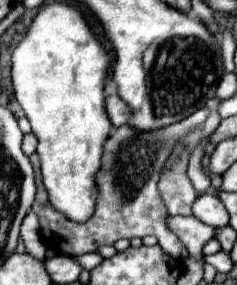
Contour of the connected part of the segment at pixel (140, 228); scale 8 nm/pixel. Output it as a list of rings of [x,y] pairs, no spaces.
[[[203,108],[173,126],[153,130],[153,132],[137,132],[129,124],[125,124],[121,128],[113,128],[109,140],[105,142],[103,166],[97,174],[99,198],[97,198],[95,214],[85,224],[71,222],[57,210],[53,210],[53,206],[47,200],[47,192],[41,184],[39,158],[37,158],[37,154],[31,154],[29,160],[35,170],[35,186],[37,186],[37,196],[35,196],[31,210],[39,216],[41,238],[43,238],[45,246],[53,248],[57,252],[63,250],[61,254],[67,254],[67,256],[81,256],[87,252],[95,252],[101,246],[113,246],[119,238],[131,240],[131,238],[143,238],[147,234],[153,234],[153,236],[157,236],[159,246],[171,258],[185,260],[189,256],[187,248],[183,246],[183,242],[179,242],[179,238],[175,234],[171,234],[171,230],[167,230],[169,214],[167,214],[167,208],[163,208],[163,200],[159,198],[157,182],[159,182],[159,172],[161,172],[163,164],[167,162],[175,144],[187,132],[199,130],[203,126],[203,122],[207,120],[207,116],[209,116],[209,110]]]

